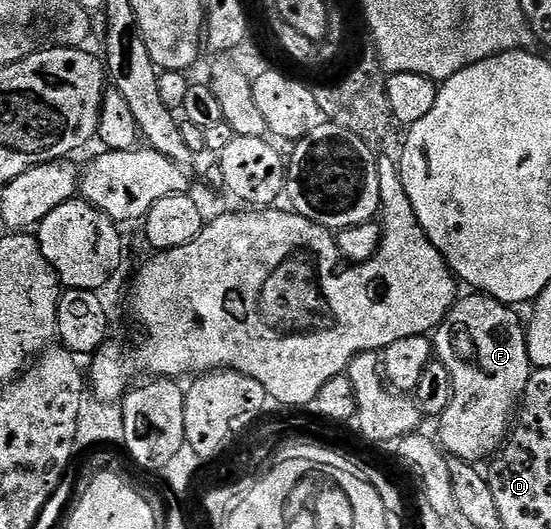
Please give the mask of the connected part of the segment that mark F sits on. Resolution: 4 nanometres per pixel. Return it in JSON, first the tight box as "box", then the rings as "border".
{"box":[434,292,534,464],"border":[[[468,292],[468,295],[457,297],[456,302],[452,306],[452,311],[445,316],[443,324],[437,326],[434,331],[434,354],[438,361],[444,365],[450,372],[452,377],[452,399],[446,408],[446,412],[441,414],[438,419],[440,425],[440,434],[438,433],[438,442],[441,447],[451,457],[461,458],[473,464],[480,464],[483,458],[491,459],[503,447],[509,433],[510,427],[514,422],[514,415],[517,413],[518,407],[521,405],[524,393],[526,392],[526,384],[530,381],[534,373],[534,367],[530,360],[530,352],[527,351],[527,333],[525,323],[520,323],[520,318],[515,309],[507,306],[505,302],[494,300],[489,294],[481,294],[479,292]]]}

